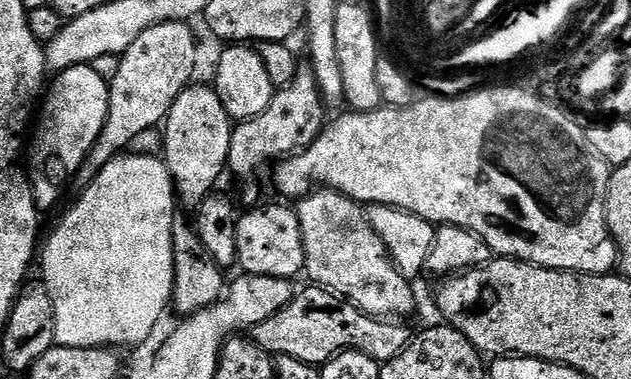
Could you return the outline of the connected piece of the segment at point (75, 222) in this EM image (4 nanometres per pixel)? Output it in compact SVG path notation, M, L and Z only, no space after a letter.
M123 152L81 193L74 207L59 220L58 227L47 238L45 235L40 250L41 281L52 296L56 316L54 341L68 348L138 346L157 328L174 296L174 182L161 157Z

